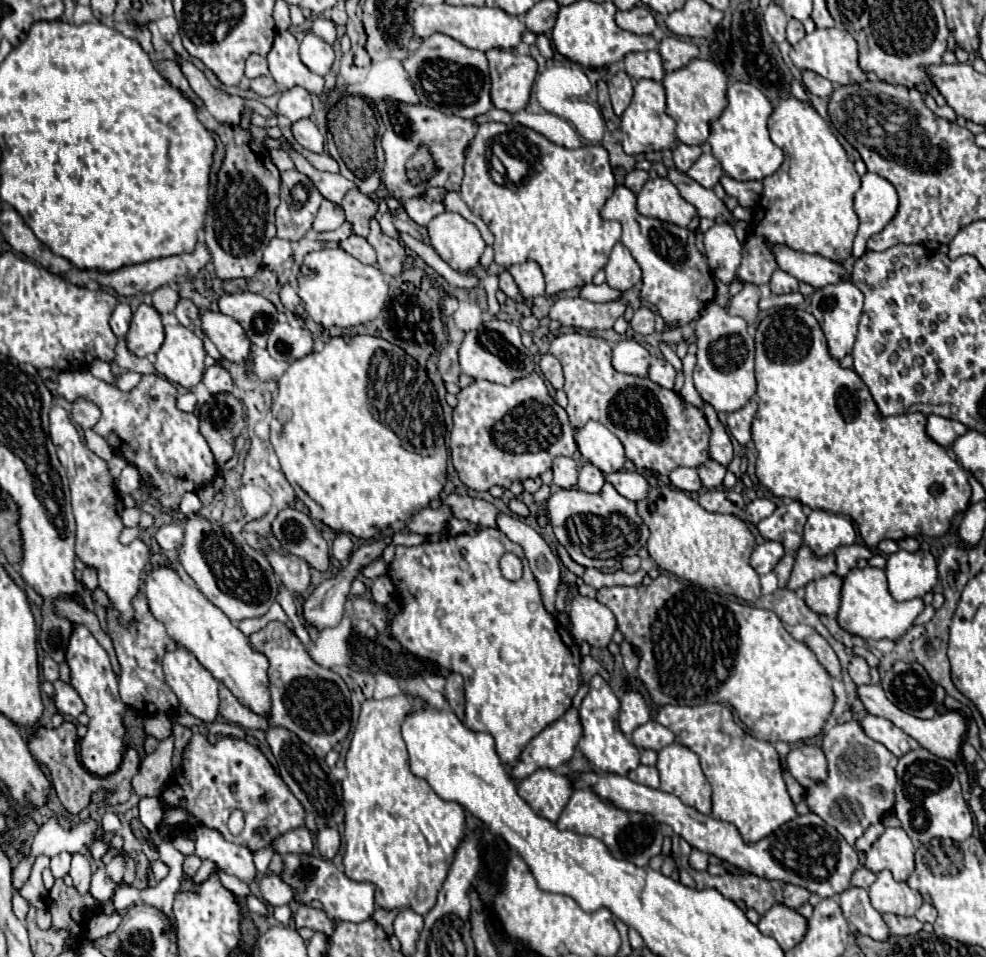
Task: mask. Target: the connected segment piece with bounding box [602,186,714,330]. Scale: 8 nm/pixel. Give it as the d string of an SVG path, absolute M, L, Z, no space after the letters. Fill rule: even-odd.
M616 186L612 198L602 208L606 220L618 220L622 224L622 244L630 250L632 258L642 268L642 290L640 298L662 316L670 330L682 328L688 322L696 320L706 308L708 300L702 298L702 292L714 286L714 276L708 268L706 256L694 246L694 232L668 224L656 218L646 218L636 210L636 194L626 186Z

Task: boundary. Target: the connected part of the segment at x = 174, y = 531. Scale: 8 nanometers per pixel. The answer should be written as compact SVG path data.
M172 522L172 524L164 524L156 530L156 542L162 550L176 550L182 544L184 538L184 530L180 524Z

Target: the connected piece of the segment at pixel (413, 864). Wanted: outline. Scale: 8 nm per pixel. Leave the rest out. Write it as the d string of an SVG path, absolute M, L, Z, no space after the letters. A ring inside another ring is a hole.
M394 696L386 700L366 700L354 736L346 754L348 776L342 780L342 806L344 806L344 872L350 880L372 882L376 886L376 904L384 910L410 908L426 916L446 880L452 864L454 850L464 838L466 820L464 808L458 802L444 802L426 780L414 776L408 768L408 752L400 734L400 724L406 712L422 708L410 696Z

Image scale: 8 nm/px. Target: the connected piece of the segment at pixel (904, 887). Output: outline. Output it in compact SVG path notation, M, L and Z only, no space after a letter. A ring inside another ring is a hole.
M882 870L876 882L870 886L870 902L878 912L890 912L898 916L914 916L924 904L918 892L910 890L906 882L896 882L888 870Z

